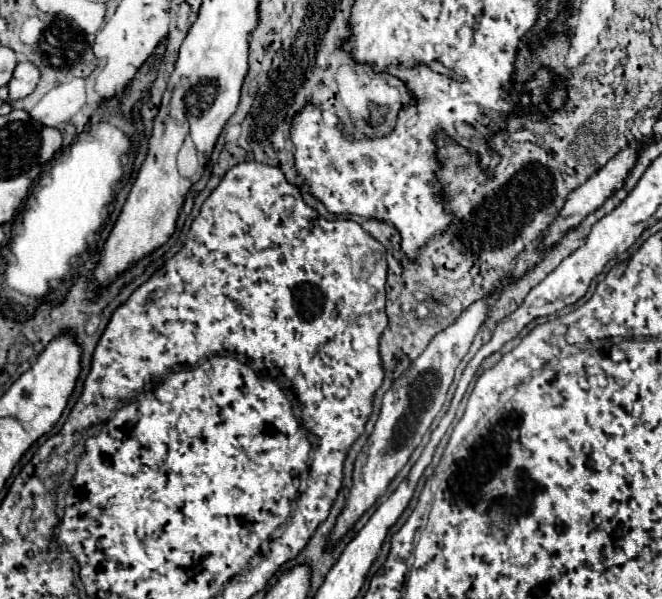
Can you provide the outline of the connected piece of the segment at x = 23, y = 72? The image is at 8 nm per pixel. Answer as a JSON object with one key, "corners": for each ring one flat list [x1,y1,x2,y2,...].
{"corners":[[21,61,15,71,11,81,7,83,9,87,9,101,17,101,33,93,33,89,39,83,39,69,31,61]]}

